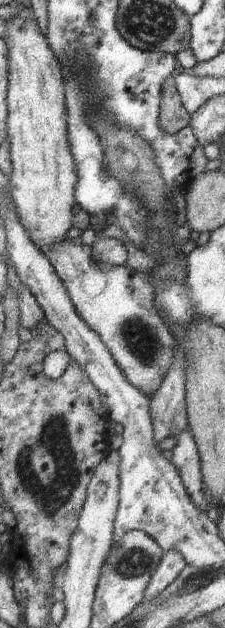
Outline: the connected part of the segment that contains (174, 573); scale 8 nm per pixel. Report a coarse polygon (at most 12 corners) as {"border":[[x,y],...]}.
{"border":[[179,551],[161,555],[142,601],[152,599],[187,564]]}

